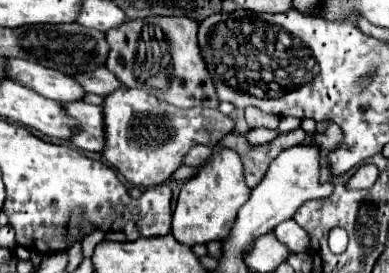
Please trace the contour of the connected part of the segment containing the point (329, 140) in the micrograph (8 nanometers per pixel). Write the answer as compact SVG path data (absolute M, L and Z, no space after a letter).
M330 122L322 134L314 136L314 144L320 148L320 154L328 154L340 140L342 140L342 132L334 122Z

